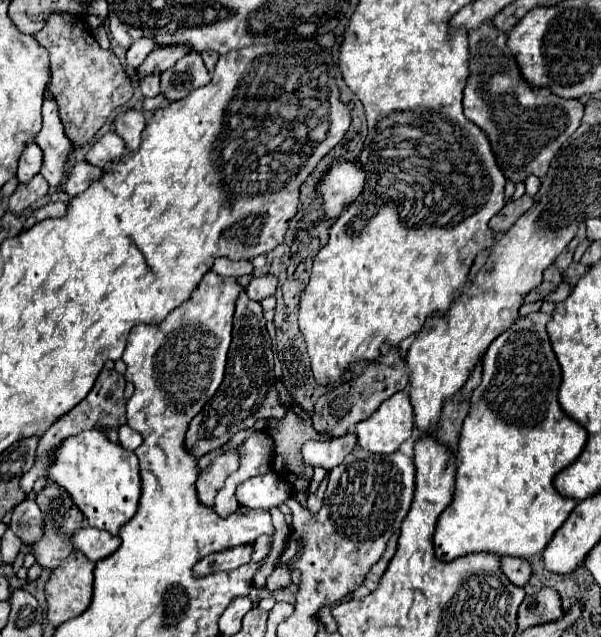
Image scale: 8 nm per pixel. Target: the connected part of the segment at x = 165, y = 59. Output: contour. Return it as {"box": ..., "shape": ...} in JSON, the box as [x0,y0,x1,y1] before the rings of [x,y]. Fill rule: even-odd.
{"box":[137,44,191,76],"shape":[[[173,44],[171,48],[155,48],[151,52],[151,56],[147,56],[147,60],[137,68],[137,72],[141,76],[145,74],[161,74],[163,70],[171,68],[181,56],[189,54],[191,46],[189,44]]]}

